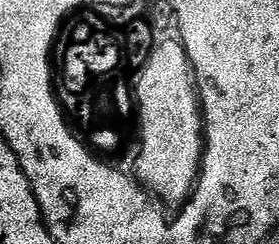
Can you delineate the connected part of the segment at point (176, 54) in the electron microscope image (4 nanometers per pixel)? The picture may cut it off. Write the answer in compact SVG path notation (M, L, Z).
M163 33L148 64L141 82L145 150L141 155L140 173L150 187L156 187L161 195L165 195L167 205L181 205L197 186L203 158L203 112L193 67L180 40Z

